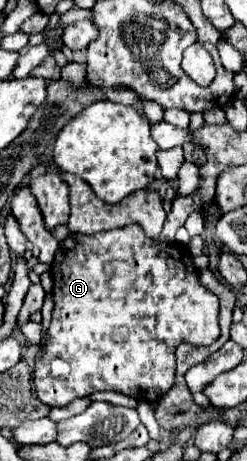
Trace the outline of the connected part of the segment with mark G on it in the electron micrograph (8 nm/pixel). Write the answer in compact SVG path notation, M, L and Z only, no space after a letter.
M136 224L132 226L124 226L124 228L116 228L116 230L108 230L102 234L94 234L94 236L86 236L86 234L70 234L70 240L64 240L62 246L56 252L56 258L52 262L52 278L54 278L54 312L52 312L52 324L48 328L48 342L46 346L40 350L40 354L36 356L36 368L34 368L34 386L36 386L36 394L38 398L48 404L48 406L66 406L68 402L72 402L74 398L82 398L82 396L90 396L92 392L98 390L114 390L114 392L122 392L128 394L132 398L138 400L148 400L148 396L154 392L156 396L168 392L174 384L174 372L176 372L176 348L182 342L190 342L192 346L210 346L212 342L218 340L220 336L220 328L218 328L218 298L208 292L200 280L198 280L198 272L192 264L190 252L184 246L176 246L176 244L160 244L154 246L152 240L144 234L144 230Z

